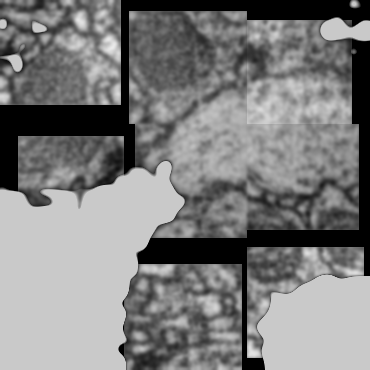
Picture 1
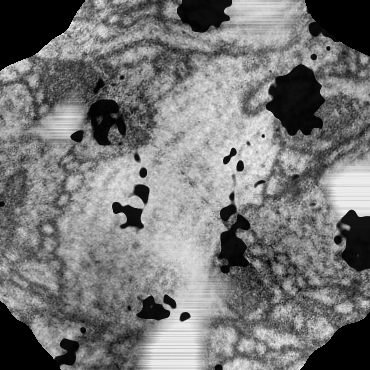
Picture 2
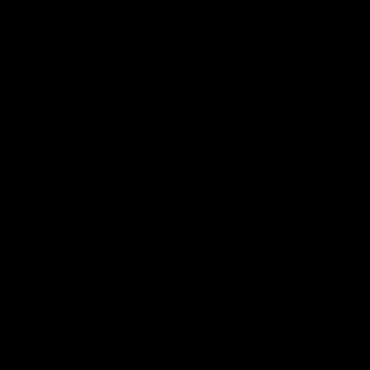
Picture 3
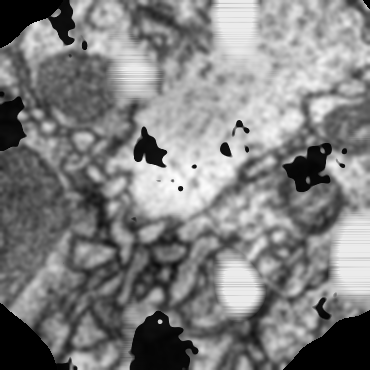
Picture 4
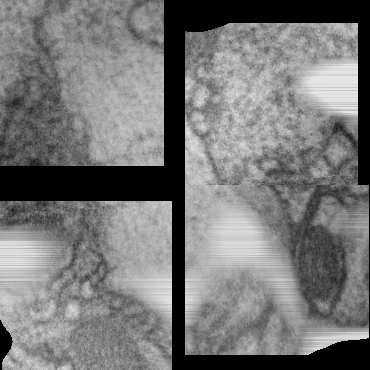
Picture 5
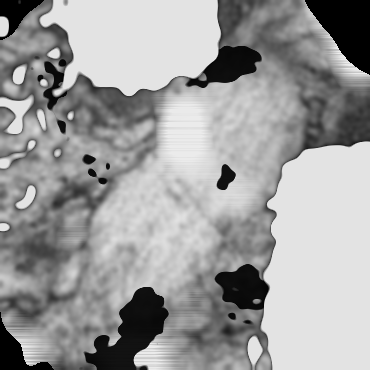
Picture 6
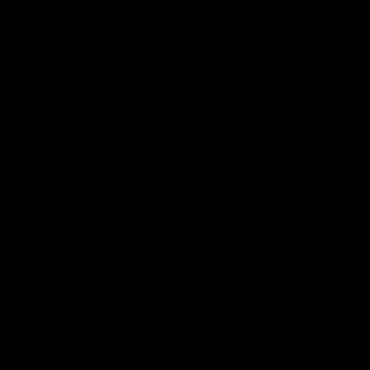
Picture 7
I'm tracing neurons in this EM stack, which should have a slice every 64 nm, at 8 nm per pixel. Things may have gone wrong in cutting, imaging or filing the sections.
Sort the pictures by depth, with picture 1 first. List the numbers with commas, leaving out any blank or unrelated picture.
1, 4, 5, 6, 2

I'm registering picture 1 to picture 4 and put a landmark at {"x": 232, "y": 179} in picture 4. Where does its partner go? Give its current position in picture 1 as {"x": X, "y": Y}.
{"x": 242, "y": 195}

